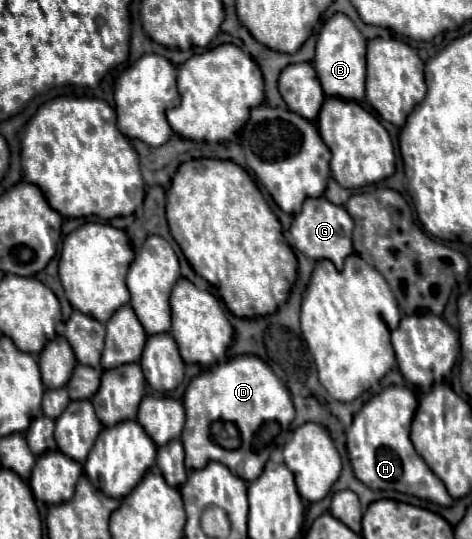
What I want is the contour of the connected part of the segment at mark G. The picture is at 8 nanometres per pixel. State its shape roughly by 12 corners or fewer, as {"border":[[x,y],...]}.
{"border":[[325,196],[293,218],[295,248],[339,270],[353,252],[353,220]]}

